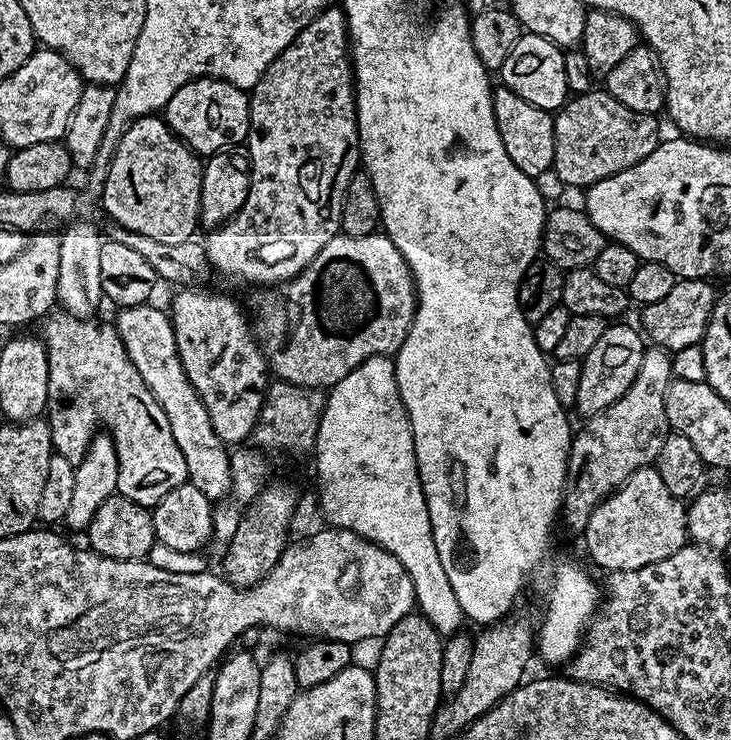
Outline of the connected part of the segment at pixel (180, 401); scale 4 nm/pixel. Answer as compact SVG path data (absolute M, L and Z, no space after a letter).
M147 303L138 308L120 308L117 311L117 316L114 317L116 329L126 346L126 354L130 354L130 362L134 362L138 374L142 374L142 380L146 382L150 393L157 399L158 406L162 406L166 419L170 422L174 441L177 442L178 448L182 450L182 456L185 458L186 470L188 471L187 483L198 486L198 490L202 490L202 494L206 494L208 500L223 501L232 490L232 462L229 449L220 441L218 434L214 434L210 414L206 412L202 398L198 398L194 386L188 381L186 370L178 358L171 315L165 309L163 312L160 308L152 307L151 303Z

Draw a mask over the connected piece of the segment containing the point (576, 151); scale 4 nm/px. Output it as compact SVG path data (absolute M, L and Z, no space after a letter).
M606 90L573 95L554 116L554 162L551 171L556 172L569 189L586 190L602 178L610 178L622 170L630 170L630 166L642 162L646 154L660 145L662 133L656 119L653 114L642 114L638 110L630 110L630 106L622 106L622 102L618 102L618 98L614 98Z

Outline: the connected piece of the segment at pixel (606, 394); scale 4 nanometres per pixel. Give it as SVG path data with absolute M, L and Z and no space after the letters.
M624 322L609 323L607 330L598 338L594 350L586 354L582 361L582 379L578 382L578 398L574 405L575 411L581 412L581 417L587 418L606 410L626 390L630 390L630 382L638 374L638 366L642 366L642 358L646 347L646 340L635 327L631 328Z

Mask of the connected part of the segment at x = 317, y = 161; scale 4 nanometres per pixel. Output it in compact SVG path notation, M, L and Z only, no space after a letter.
M324 7L270 62L266 74L250 90L246 155L250 165L250 190L246 202L215 227L206 251L209 265L232 280L256 286L275 286L292 280L340 232L340 215L346 186L361 163L356 90L352 79L352 57L348 23L343 7Z

